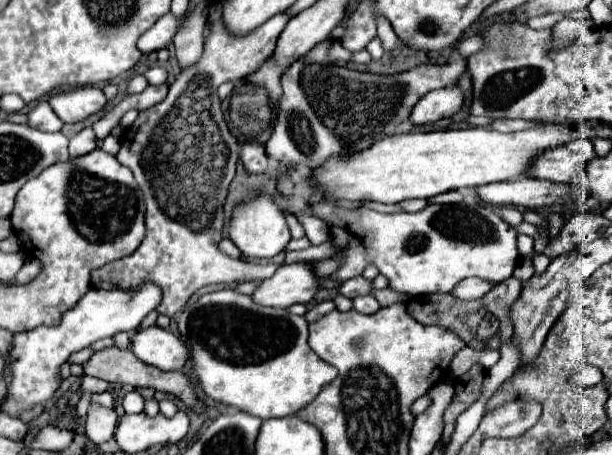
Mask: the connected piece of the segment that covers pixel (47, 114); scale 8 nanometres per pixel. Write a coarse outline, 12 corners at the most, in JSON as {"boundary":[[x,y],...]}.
{"boundary":[[46,100],[28,112],[28,126],[58,132],[62,120]]}

